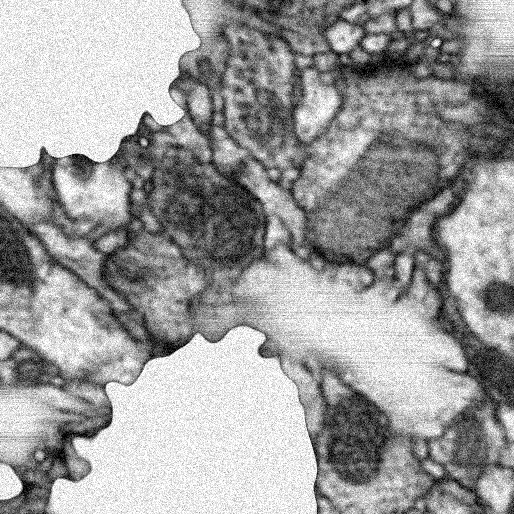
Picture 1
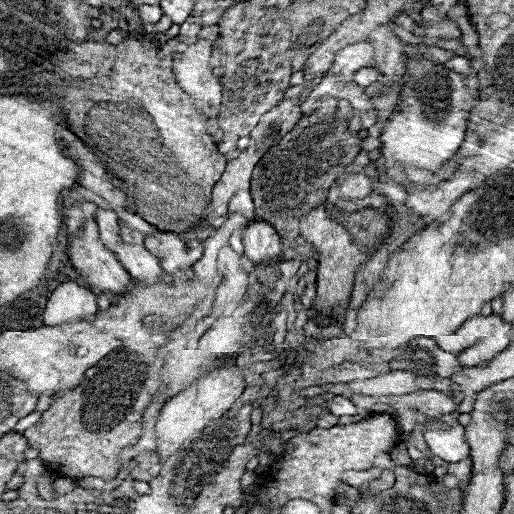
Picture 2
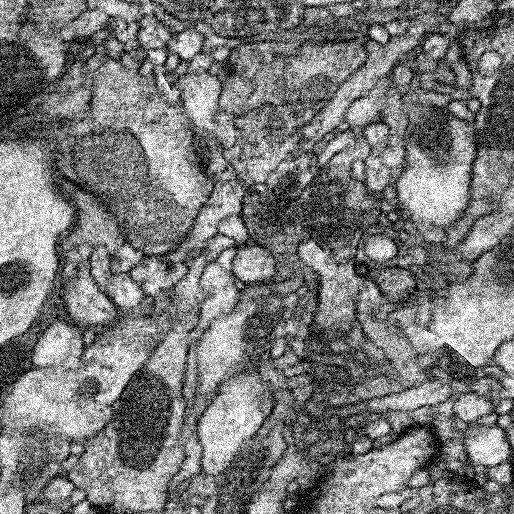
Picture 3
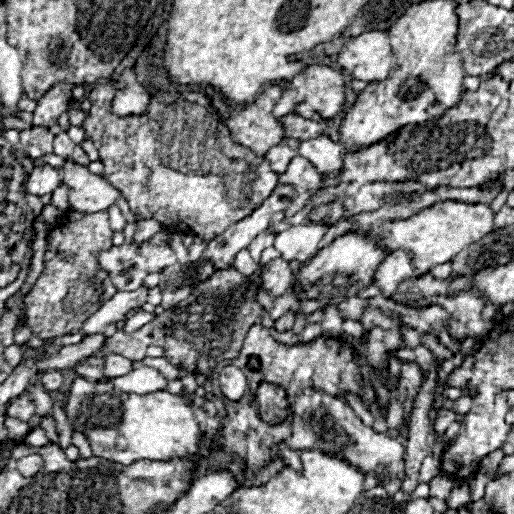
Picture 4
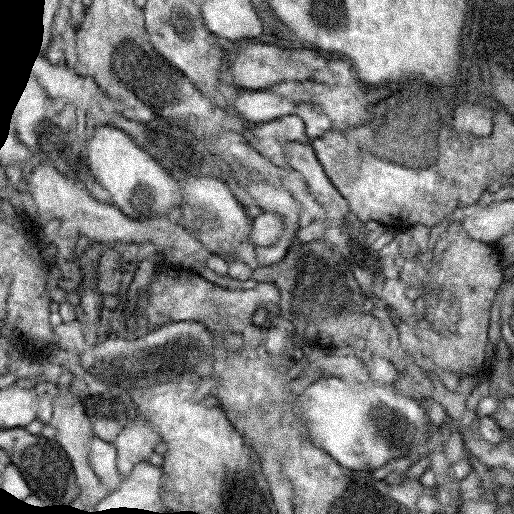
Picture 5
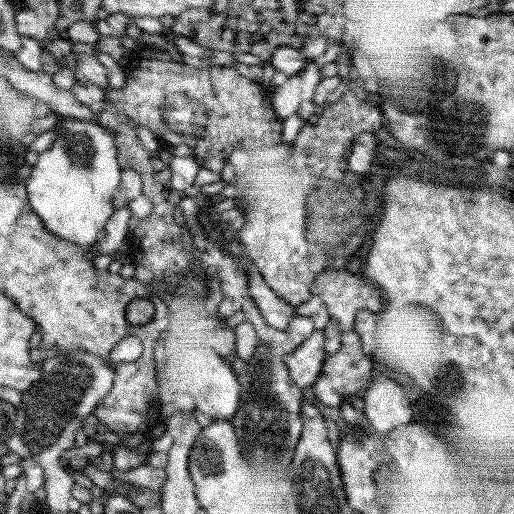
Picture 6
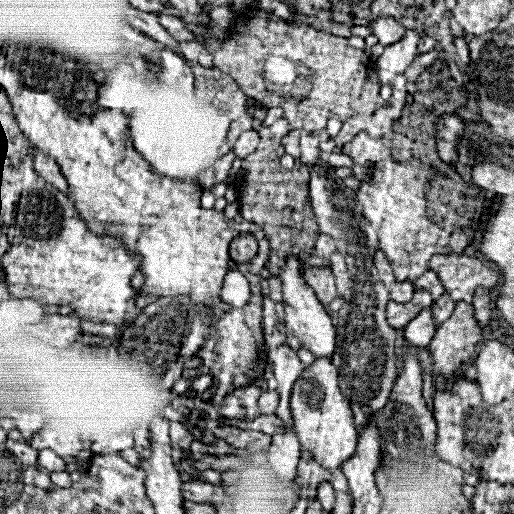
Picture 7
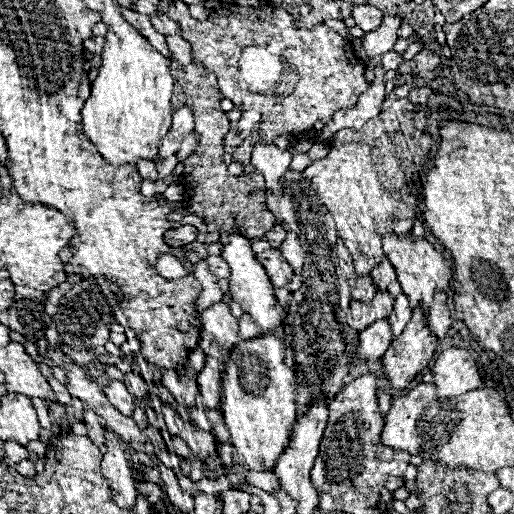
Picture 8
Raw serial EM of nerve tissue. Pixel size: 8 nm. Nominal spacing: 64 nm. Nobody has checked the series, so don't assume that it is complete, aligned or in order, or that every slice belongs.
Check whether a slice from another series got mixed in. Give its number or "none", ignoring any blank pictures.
none

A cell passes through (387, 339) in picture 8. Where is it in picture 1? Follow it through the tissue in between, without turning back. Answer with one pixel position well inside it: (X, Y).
(382, 295)

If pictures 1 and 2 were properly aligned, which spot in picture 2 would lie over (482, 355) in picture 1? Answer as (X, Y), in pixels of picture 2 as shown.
(29, 304)

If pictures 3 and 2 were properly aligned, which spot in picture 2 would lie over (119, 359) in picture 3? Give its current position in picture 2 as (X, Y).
(133, 334)

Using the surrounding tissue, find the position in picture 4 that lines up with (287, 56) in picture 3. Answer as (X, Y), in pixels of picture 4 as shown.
(46, 272)

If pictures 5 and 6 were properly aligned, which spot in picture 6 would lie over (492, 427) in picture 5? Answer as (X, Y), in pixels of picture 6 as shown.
(89, 34)

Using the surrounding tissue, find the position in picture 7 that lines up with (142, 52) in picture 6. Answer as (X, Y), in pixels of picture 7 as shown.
(248, 16)

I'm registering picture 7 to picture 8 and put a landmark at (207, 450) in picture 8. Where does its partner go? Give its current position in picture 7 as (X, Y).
(273, 453)

